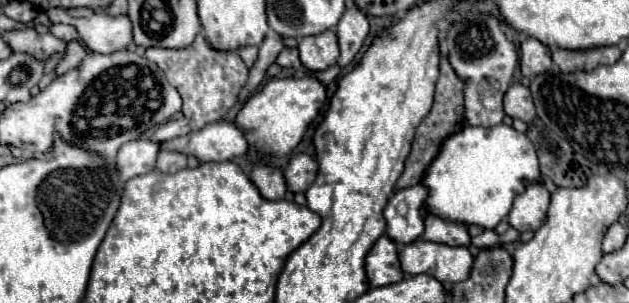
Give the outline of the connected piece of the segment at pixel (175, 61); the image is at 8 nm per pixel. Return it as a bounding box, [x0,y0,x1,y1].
[145,33,249,127]

